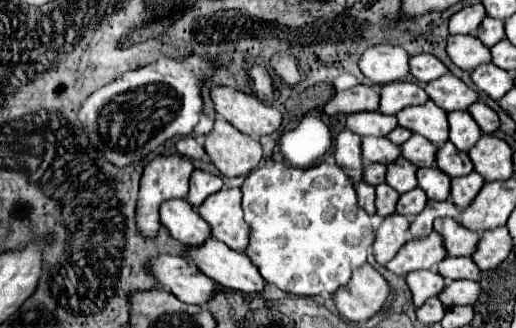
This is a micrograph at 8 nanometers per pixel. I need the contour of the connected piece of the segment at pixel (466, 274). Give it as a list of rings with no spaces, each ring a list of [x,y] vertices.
[[[446,256],[440,264],[438,264],[438,274],[448,278],[448,280],[478,280],[480,278],[480,270],[478,266],[472,262],[472,258],[468,256],[460,256],[460,258],[452,258]]]

